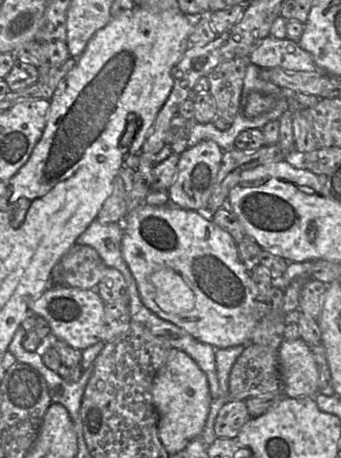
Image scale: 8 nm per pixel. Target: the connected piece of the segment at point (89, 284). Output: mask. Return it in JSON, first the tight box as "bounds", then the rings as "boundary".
{"bounds":[52,243,107,290],"boundary":[[[75,243],[54,268],[52,284],[95,290],[107,268],[94,248]]]}

